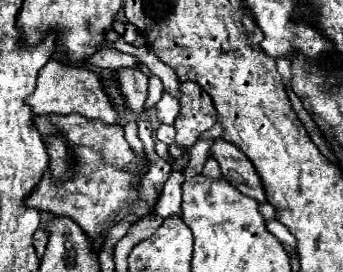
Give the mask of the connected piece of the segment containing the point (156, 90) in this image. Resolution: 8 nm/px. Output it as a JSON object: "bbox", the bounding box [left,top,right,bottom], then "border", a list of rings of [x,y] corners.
{"bbox":[144,73,164,109],"border":[[[150,73],[150,89],[148,89],[148,99],[146,99],[146,105],[144,105],[144,109],[150,109],[150,107],[154,107],[154,105],[160,101],[162,93],[164,93],[162,81],[160,81],[156,75],[152,75],[152,73]]]}

